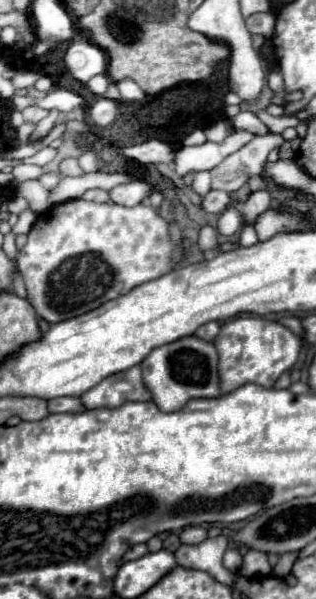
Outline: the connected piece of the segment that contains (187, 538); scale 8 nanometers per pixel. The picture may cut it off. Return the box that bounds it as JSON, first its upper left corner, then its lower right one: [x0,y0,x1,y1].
[180,527,208,545]

